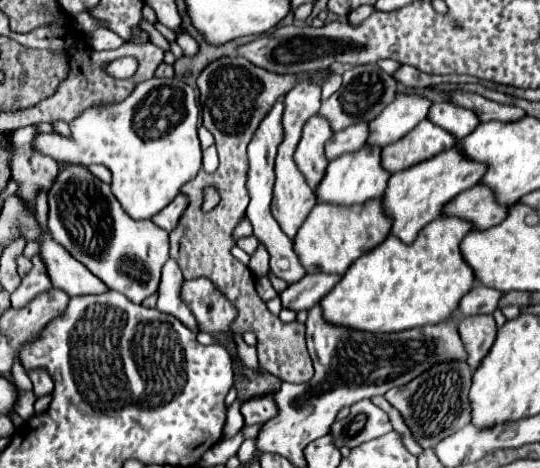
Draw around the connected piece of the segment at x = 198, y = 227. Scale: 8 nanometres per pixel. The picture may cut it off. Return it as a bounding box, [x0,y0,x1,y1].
[170,56,314,382]

